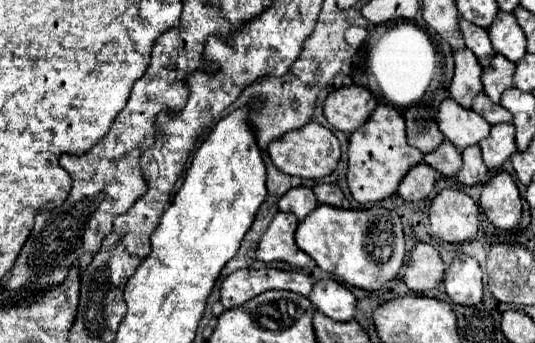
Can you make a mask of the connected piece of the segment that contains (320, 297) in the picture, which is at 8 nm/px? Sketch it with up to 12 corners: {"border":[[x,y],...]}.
{"border":[[319,280],[307,296],[315,310],[347,322],[357,298],[337,280]]}

